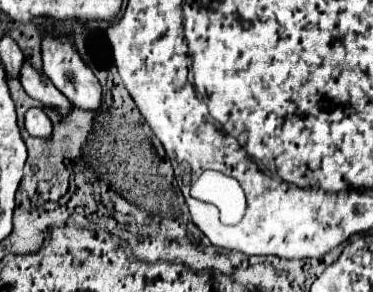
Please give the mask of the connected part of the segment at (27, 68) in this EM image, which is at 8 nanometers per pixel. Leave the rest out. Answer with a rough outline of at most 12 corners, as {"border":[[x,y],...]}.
{"border":[[28,60],[20,68],[20,84],[30,98],[62,114],[68,98]]}

